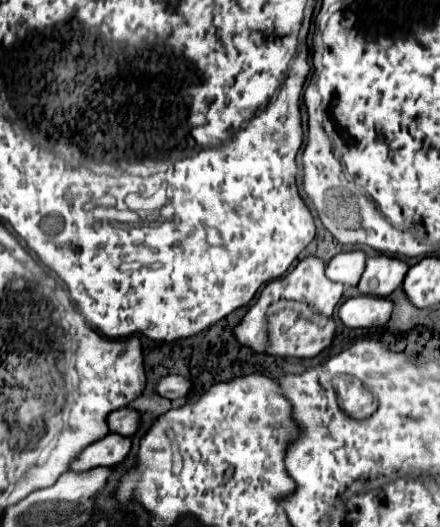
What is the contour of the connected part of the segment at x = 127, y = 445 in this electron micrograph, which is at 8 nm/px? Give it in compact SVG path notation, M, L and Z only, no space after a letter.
M107 434L103 440L89 444L79 458L73 460L71 470L89 470L95 466L115 466L125 460L131 450L131 438Z

